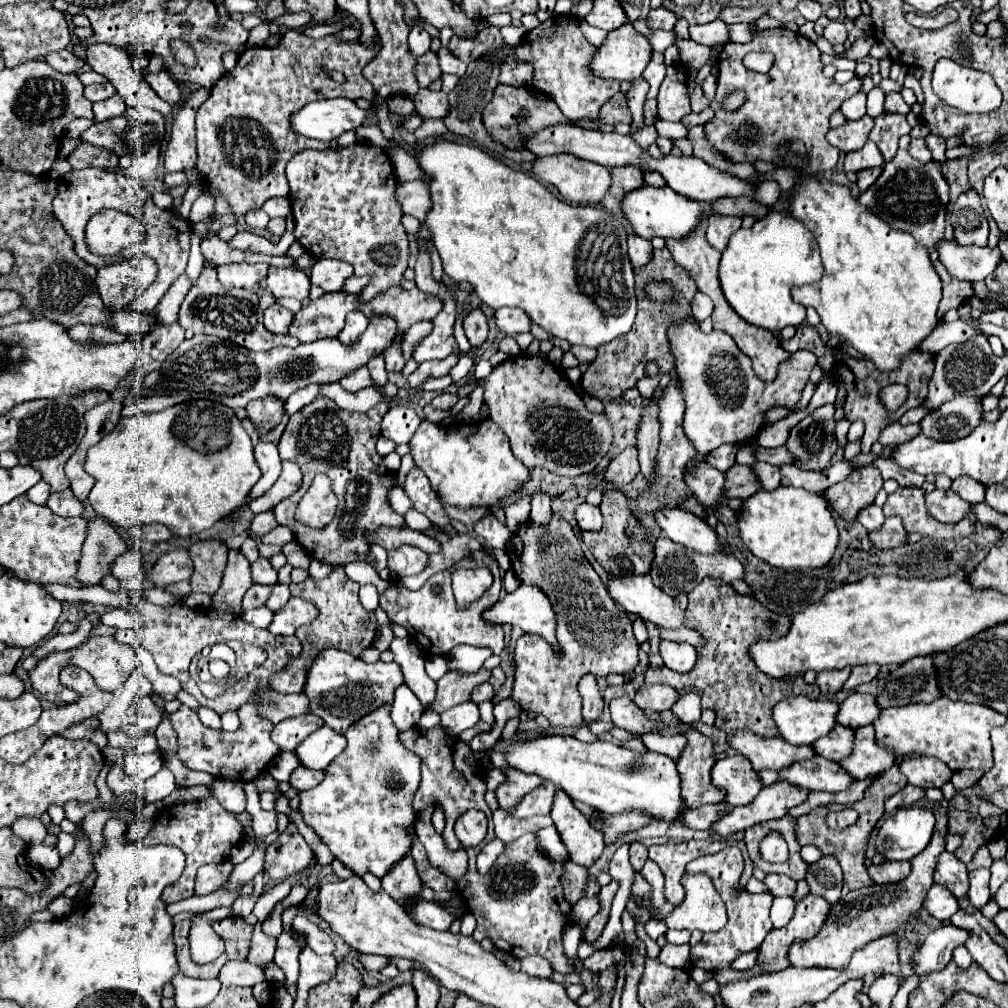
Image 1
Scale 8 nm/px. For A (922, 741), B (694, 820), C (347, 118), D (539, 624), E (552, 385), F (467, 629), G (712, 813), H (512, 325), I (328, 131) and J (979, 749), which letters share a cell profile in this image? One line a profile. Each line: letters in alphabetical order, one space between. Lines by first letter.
A J
B G
C I
D
E
F
H

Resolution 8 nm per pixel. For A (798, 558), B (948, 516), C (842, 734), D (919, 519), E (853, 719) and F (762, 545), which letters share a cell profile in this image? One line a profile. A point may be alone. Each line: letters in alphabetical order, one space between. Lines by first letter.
A F
B
C
D
E

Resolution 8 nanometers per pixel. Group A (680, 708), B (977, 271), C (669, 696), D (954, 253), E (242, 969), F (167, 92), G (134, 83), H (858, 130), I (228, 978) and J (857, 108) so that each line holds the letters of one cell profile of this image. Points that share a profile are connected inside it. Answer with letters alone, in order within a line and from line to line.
A
B D
C
E I
F
G
H
J

